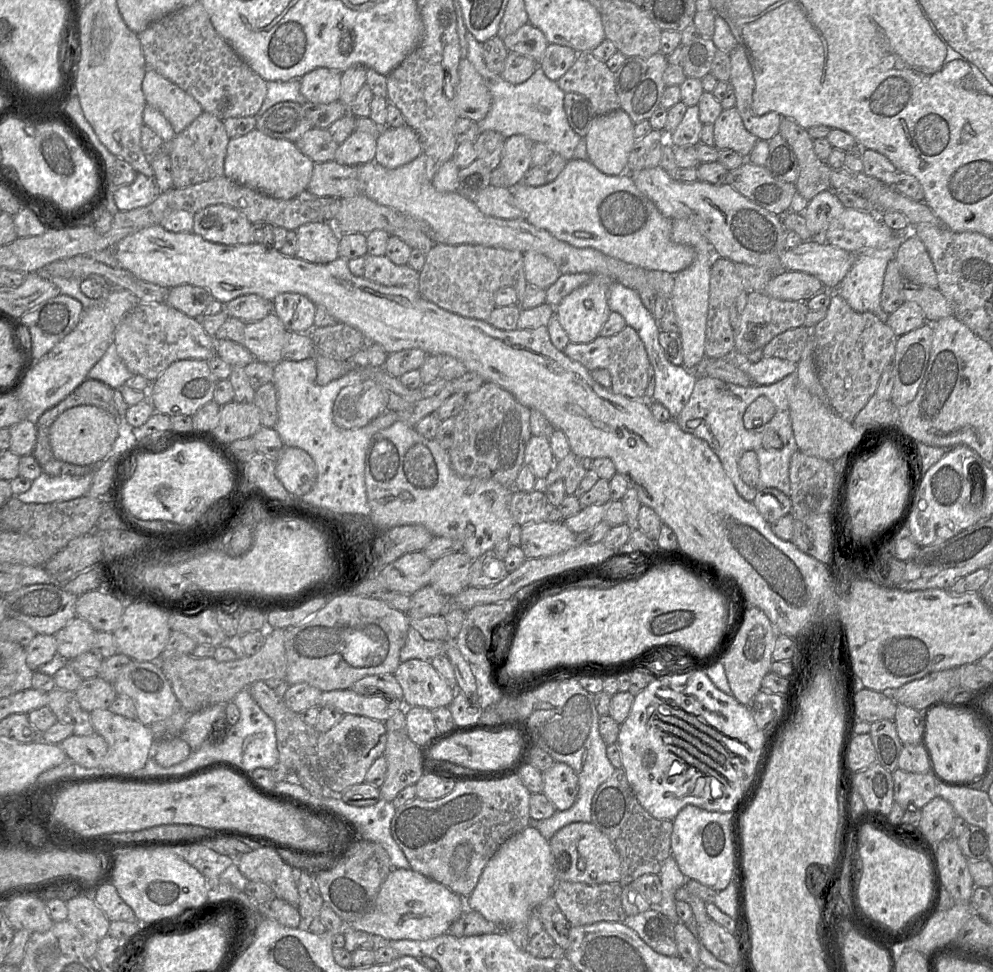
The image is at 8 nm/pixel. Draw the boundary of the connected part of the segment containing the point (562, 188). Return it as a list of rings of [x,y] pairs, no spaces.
[[[572,159],[567,161],[555,180],[538,187],[519,183],[511,191],[525,220],[576,248],[594,248],[625,263],[669,273],[678,273],[694,261],[695,250],[689,245],[672,241],[672,220],[663,216],[656,205],[636,187],[629,172],[610,176],[599,171],[589,160]]]

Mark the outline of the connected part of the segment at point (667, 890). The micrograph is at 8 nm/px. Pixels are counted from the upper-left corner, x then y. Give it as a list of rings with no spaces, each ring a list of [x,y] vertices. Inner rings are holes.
[[[672,855],[664,861],[658,876],[661,882],[662,898],[658,906],[651,907],[657,907],[662,914],[675,924],[679,922],[679,917],[675,910],[675,892],[685,885],[686,878],[679,870]]]

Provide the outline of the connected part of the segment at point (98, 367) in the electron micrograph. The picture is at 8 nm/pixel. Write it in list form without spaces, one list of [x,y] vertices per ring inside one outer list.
[[[111,343],[101,359],[90,369],[88,378],[99,380],[112,389],[120,389],[132,375],[118,356],[115,344]]]

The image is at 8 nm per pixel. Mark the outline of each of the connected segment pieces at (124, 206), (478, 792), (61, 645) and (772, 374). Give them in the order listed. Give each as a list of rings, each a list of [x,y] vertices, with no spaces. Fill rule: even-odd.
[[[137,174],[131,184],[116,187],[113,197],[119,211],[124,212],[151,204],[160,193],[154,178]]]
[[[512,776],[499,781],[466,781],[456,783],[453,791],[436,800],[424,800],[419,797],[396,808],[391,822],[394,840],[407,857],[412,870],[434,880],[465,900],[472,893],[477,882],[500,846],[509,838],[523,831],[532,824],[530,817],[530,791],[522,784],[519,776]],[[460,844],[469,844],[472,855],[463,875],[457,875],[451,867],[451,857]]]
[[[74,617],[54,635],[57,642],[57,654],[65,660],[70,660],[90,651],[95,634],[96,630],[87,620]]]
[[[733,353],[731,360],[756,385],[776,383],[797,369],[797,363],[777,357],[763,357],[760,361],[752,363],[747,355]]]

